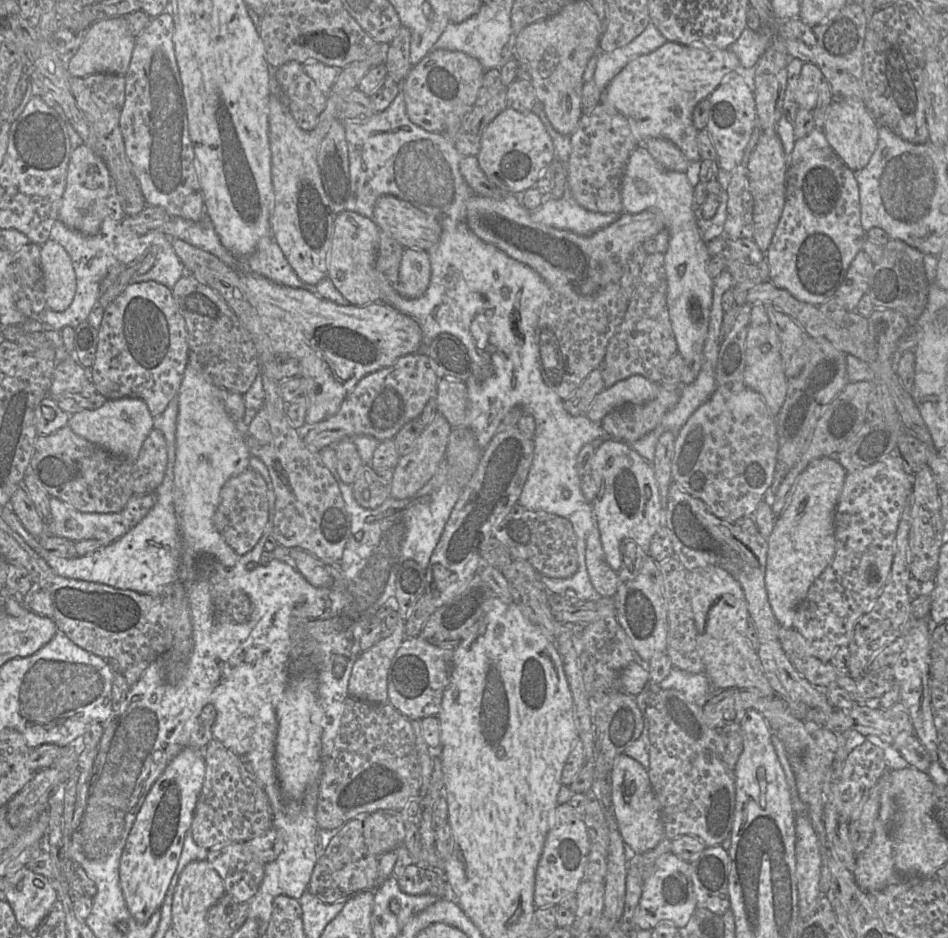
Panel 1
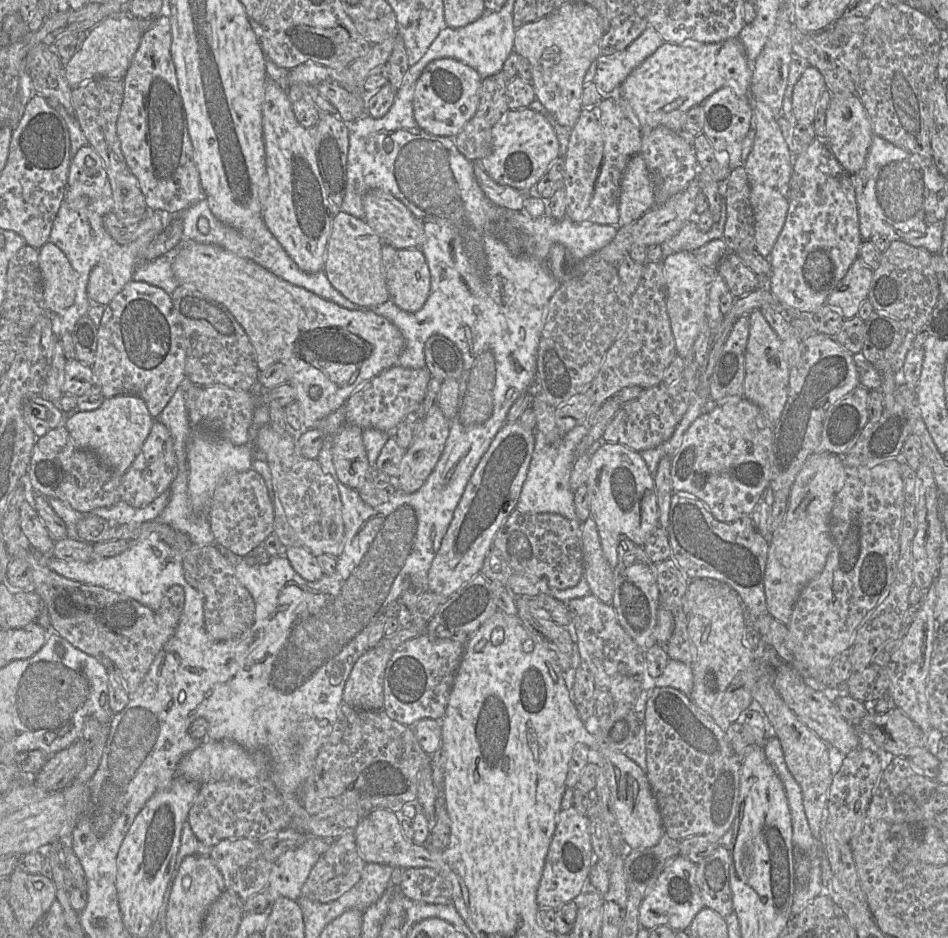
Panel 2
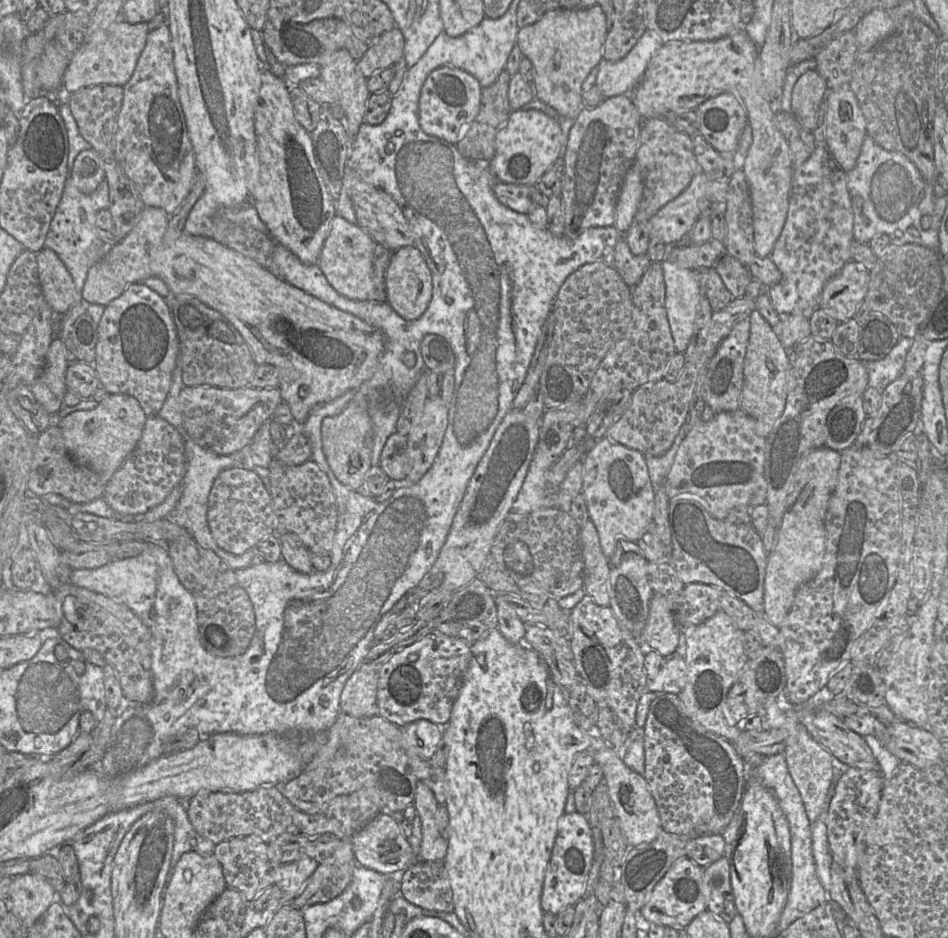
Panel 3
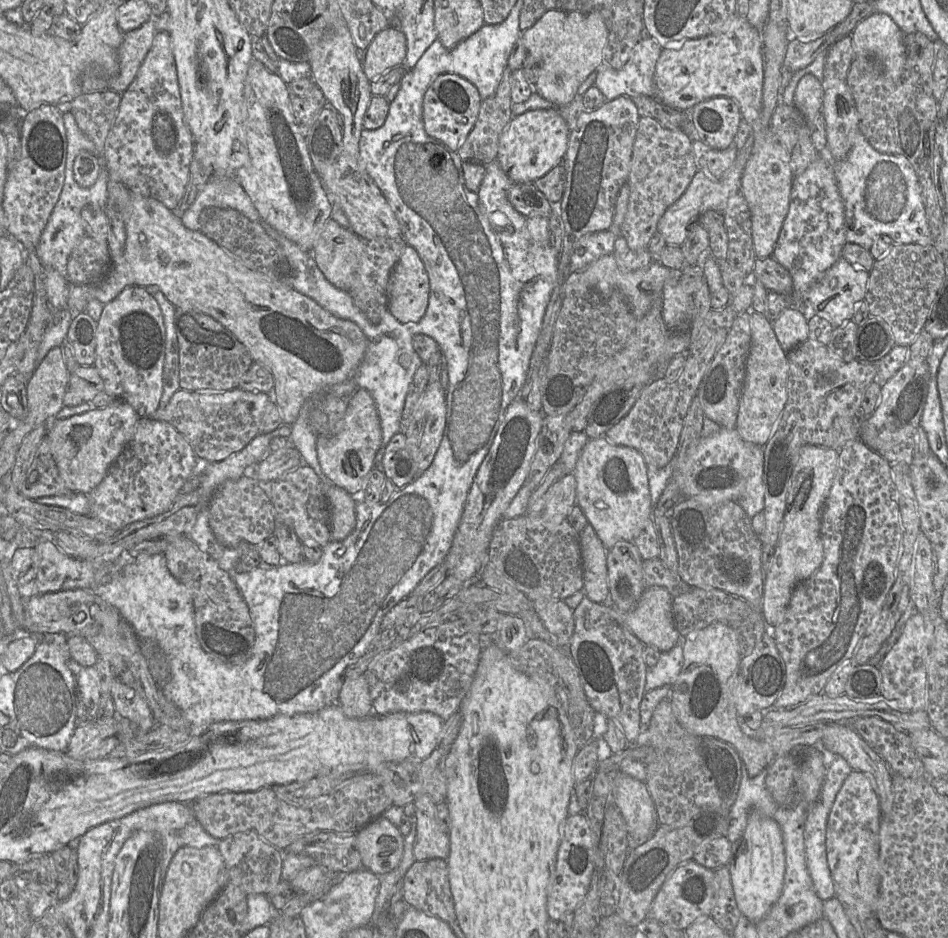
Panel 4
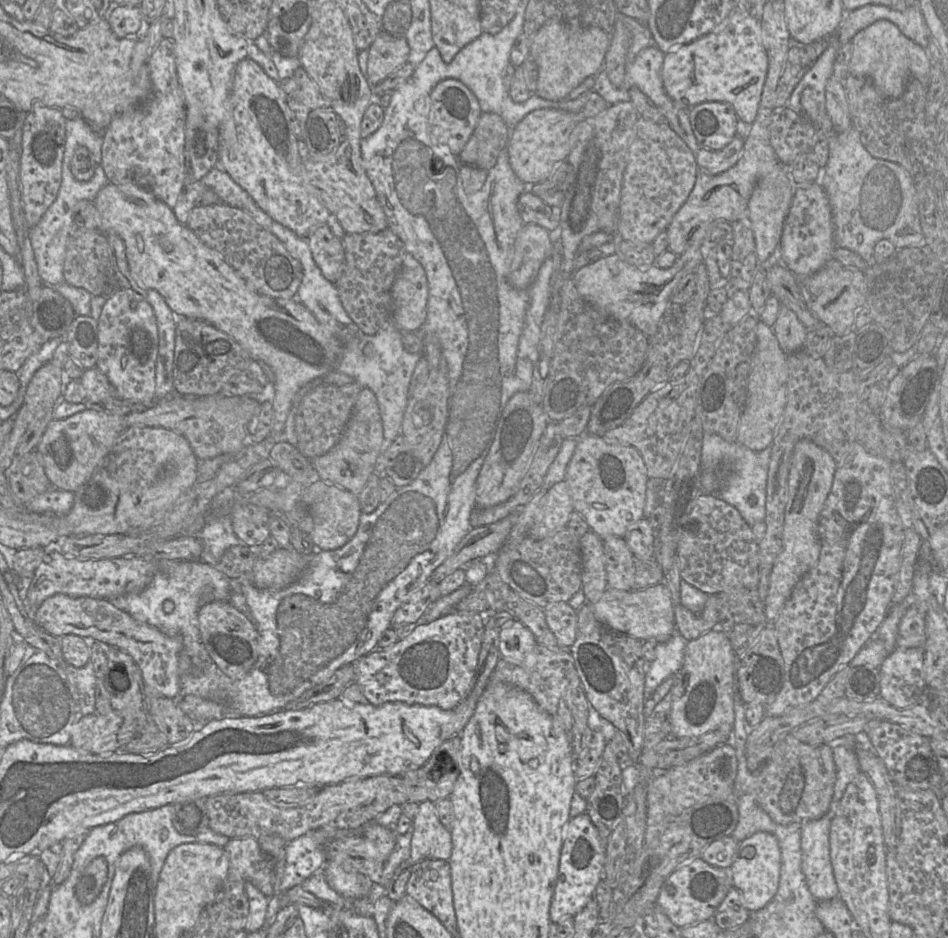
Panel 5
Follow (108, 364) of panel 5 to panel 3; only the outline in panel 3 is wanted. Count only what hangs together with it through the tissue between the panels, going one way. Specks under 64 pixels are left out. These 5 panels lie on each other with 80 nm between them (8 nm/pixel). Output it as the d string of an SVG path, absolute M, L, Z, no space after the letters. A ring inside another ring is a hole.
M132 283L104 309L98 323L93 367L109 395L134 397L147 417L156 417L170 389L180 343L167 300L144 283Z

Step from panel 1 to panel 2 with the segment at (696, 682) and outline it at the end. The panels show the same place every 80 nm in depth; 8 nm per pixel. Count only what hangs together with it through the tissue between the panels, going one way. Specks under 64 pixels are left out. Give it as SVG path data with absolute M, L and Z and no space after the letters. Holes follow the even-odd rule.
M669 659L663 673L659 677L652 678L647 673L645 660L642 689L649 690L655 687L673 687L686 695L690 695L693 684L694 678L690 665Z

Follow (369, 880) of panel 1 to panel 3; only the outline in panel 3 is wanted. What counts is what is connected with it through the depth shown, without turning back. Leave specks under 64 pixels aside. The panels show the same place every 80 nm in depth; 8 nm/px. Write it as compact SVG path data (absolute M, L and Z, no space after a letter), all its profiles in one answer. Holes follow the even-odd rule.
M344 840L341 846L329 858L318 864L302 893L292 901L292 904L302 911L311 905L326 903L334 899L350 884L353 871L357 865L351 841Z

